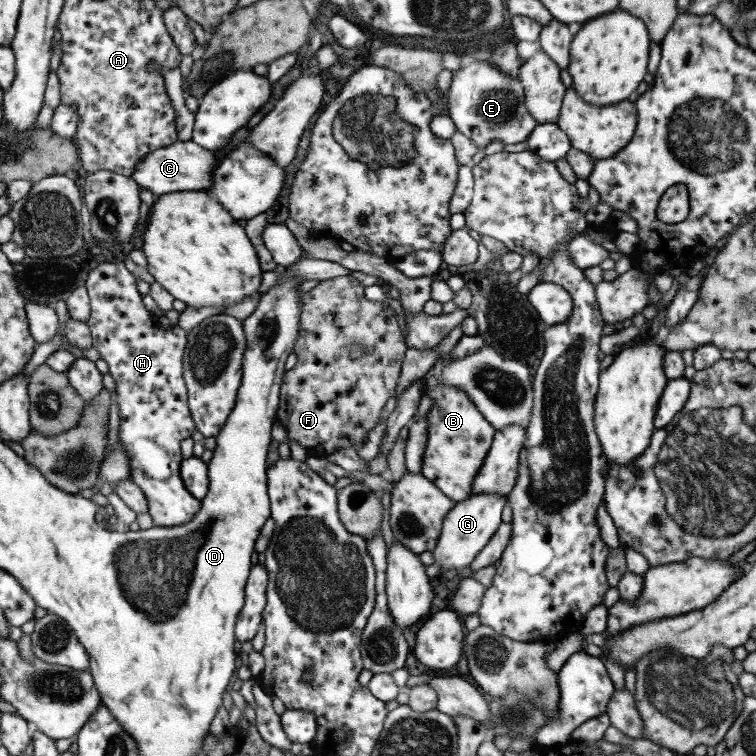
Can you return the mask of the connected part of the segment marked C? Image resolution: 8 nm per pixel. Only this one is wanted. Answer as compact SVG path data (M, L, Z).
M178 140L143 156L137 162L130 177L137 183L137 186L151 191L154 195L177 191L207 191L213 182L214 170L218 163L219 158L215 157L213 151L203 148L193 141L181 142Z

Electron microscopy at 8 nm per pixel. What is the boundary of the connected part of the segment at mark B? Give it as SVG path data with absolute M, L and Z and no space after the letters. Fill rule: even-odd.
M439 384L433 390L423 388L423 394L431 397L433 403L424 415L427 440L421 456L420 474L454 503L466 500L470 495L471 482L492 445L494 428L471 404L463 390Z

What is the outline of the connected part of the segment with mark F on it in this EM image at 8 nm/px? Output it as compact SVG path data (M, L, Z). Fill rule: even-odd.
M347 275L319 281L309 291L301 293L299 331L291 347L296 362L281 377L279 406L274 421L284 428L287 443L294 440L320 456L328 456L339 448L357 451L365 442L369 430L377 424L383 406L389 397L394 397L401 362L407 350L393 309L383 301L367 300L363 288L359 278Z

